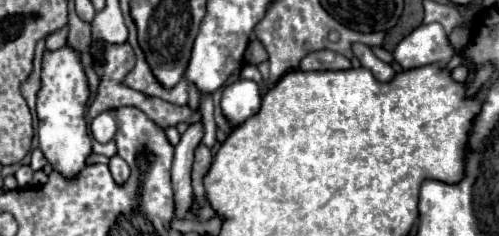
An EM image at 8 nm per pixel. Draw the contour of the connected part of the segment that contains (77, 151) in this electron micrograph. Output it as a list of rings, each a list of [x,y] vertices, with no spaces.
[[[69,46],[45,52],[43,56],[43,88],[37,96],[37,118],[39,118],[39,148],[45,154],[47,162],[59,172],[65,180],[73,182],[79,172],[85,168],[91,150],[91,138],[85,120],[85,106],[89,100],[87,78],[79,64],[79,54],[73,52]]]

